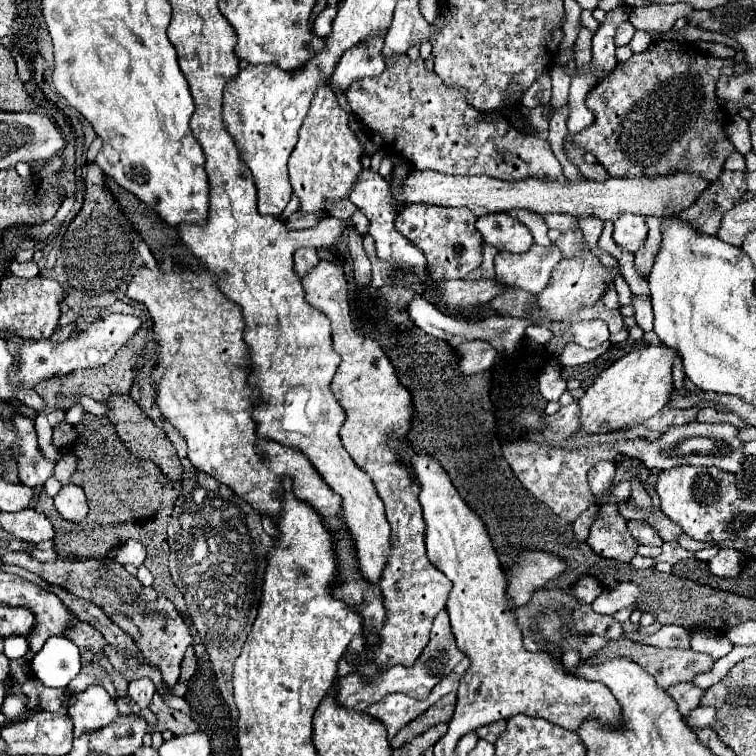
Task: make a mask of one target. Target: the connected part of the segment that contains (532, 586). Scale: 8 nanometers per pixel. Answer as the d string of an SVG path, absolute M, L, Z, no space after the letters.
M524 551L506 573L508 597L514 605L526 605L536 589L564 573L564 561L544 551Z

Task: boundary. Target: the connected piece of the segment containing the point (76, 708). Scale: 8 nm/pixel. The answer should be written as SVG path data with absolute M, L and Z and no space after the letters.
M90 685L82 693L76 693L68 701L68 715L74 723L74 737L90 733L90 729L102 729L106 721L118 717L114 699L100 685Z

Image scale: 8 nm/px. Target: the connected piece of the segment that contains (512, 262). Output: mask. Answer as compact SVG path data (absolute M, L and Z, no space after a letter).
M532 245L526 253L498 253L494 259L496 279L506 287L518 287L538 295L552 277L552 269L562 259L558 245Z

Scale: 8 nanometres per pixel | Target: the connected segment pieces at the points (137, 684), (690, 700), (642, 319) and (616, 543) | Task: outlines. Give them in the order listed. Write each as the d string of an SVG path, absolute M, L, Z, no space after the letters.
M142 677L142 679L132 681L130 687L128 687L130 699L136 701L136 705L138 705L140 709L148 707L148 703L152 701L152 695L154 695L154 693L156 693L156 687L154 687L154 683L152 683L148 677Z
M678 683L668 689L668 695L678 703L678 711L686 717L692 709L700 705L704 691L700 691L694 683Z
M634 297L634 309L636 309L636 325L642 331L652 331L652 305L648 297Z
M602 505L590 529L588 545L602 557L630 563L636 555L638 543L626 529L626 519L618 515L616 505Z

